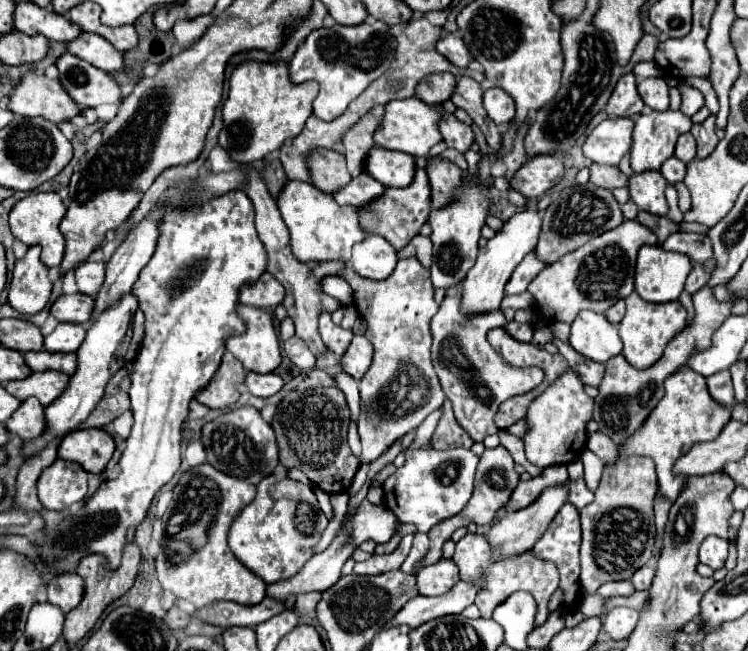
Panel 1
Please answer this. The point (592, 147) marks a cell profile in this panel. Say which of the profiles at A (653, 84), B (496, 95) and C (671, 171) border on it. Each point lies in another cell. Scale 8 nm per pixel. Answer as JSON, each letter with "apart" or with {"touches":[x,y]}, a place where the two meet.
{"A":"apart","B":"apart","C":"apart"}

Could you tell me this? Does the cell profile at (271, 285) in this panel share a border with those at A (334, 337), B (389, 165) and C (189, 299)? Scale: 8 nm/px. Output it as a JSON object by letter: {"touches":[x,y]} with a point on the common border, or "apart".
{"A":"apart","B":"apart","C":{"touches":[248,282]}}

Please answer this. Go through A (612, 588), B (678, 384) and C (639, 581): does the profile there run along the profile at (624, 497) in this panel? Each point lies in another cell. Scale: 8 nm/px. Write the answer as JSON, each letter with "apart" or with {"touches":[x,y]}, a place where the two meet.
{"A":{"touches":[610,581]},"B":{"touches":[654,464]},"C":{"touches":[638,569]}}

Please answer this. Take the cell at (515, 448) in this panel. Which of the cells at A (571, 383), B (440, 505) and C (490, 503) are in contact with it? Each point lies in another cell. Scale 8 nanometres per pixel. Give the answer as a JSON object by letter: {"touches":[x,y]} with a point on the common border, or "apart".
{"A":{"touches":[527,458]},"B":"apart","C":{"touches":[508,452]}}

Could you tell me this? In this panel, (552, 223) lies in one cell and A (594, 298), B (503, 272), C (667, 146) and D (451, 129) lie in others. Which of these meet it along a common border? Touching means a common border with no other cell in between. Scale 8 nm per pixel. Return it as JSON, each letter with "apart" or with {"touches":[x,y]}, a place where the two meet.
{"A":{"touches":[585,242]},"B":{"touches":[539,232]},"C":"apart","D":"apart"}

